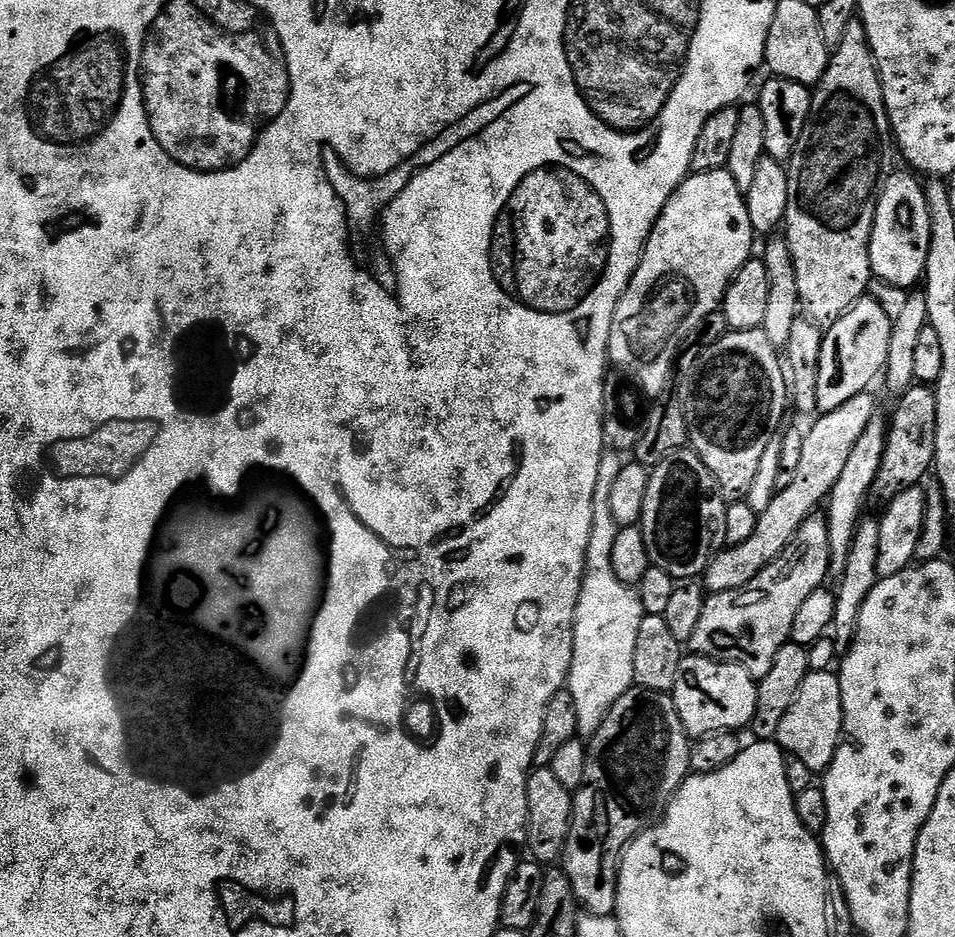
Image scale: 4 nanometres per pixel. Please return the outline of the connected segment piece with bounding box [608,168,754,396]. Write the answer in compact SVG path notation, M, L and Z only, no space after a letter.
M727 168L689 175L666 202L646 242L640 265L614 310L614 322L610 326L608 339L608 358L613 369L621 368L626 375L633 376L637 384L635 387L640 387L648 396L663 394L664 387L672 376L672 363L675 362L684 339L707 316L712 316L715 312L717 315L721 311L730 282L753 255L754 233L744 197L745 193L740 191L734 178L730 178Z

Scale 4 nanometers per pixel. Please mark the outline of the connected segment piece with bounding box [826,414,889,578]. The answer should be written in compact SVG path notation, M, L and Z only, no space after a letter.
M875 414L870 418L869 425L863 431L862 436L854 445L854 450L847 459L846 466L843 467L842 474L838 477L838 482L834 484L831 492L826 497L826 519L828 522L828 538L830 542L830 572L833 577L840 577L846 570L846 558L850 554L850 546L854 542L856 527L860 525L862 517L865 515L864 503L868 496L873 495L872 487L878 478L878 470L882 466L882 454L888 445L889 421L884 420L880 414Z

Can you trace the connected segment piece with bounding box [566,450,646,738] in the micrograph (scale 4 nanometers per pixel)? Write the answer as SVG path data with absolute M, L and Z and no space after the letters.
M611 450L605 451L600 459L598 486L594 486L590 546L586 546L584 581L572 631L574 650L566 690L574 698L574 710L578 710L578 733L584 738L591 738L618 698L632 691L634 642L638 642L638 626L642 626L642 618L646 615L639 591L623 584L618 574L614 574L612 565L614 538L618 538L621 527L614 522L614 514L610 510L610 490L614 490L614 482L624 465L621 453Z

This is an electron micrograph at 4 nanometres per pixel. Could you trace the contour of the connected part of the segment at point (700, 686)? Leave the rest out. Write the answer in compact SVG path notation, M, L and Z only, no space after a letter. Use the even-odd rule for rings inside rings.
M688 654L681 659L678 666L678 678L674 682L670 695L678 710L678 718L689 737L699 738L715 732L739 733L740 728L747 729L754 718L754 710L758 706L757 683L757 677L750 675L746 670L742 670L742 666L727 664L721 660L712 660L708 656Z

